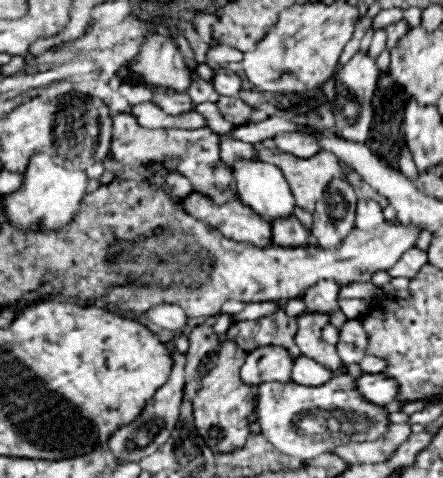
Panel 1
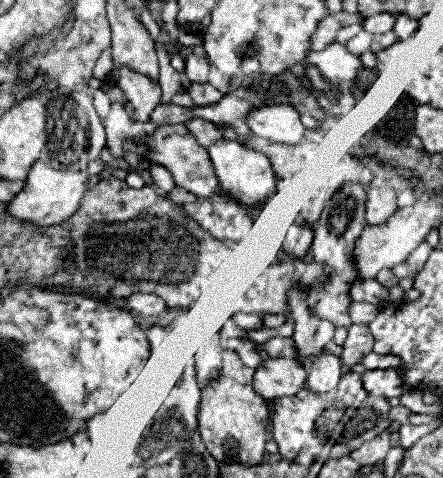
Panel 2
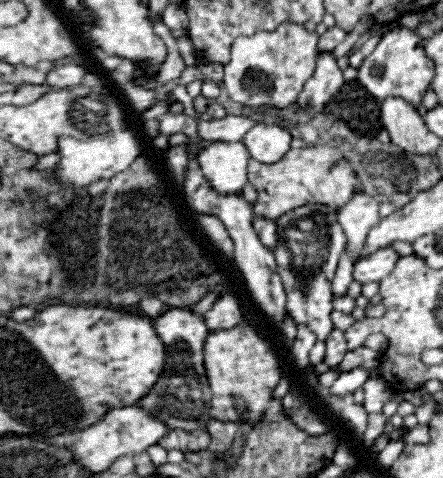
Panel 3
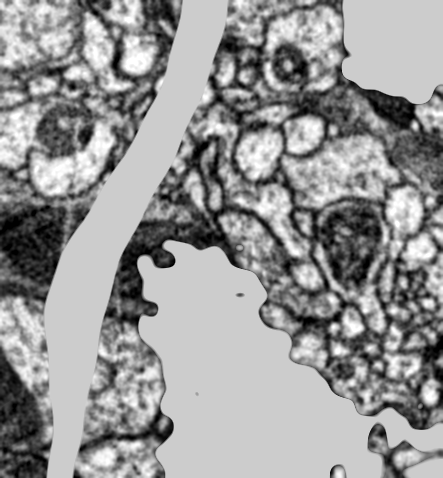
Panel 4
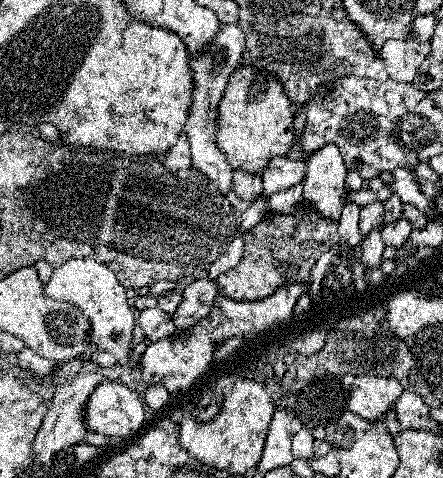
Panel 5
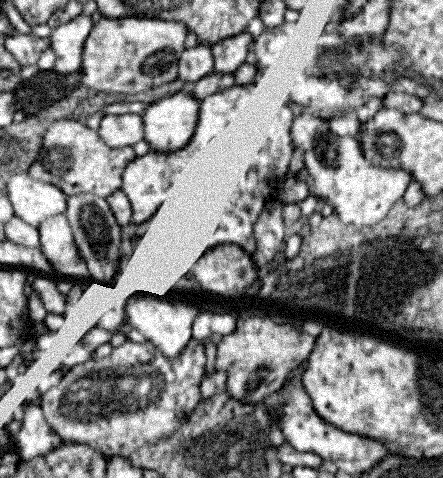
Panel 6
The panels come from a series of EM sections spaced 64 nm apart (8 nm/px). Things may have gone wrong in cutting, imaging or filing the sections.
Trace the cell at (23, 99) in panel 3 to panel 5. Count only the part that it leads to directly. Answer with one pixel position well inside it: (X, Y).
(3, 340)

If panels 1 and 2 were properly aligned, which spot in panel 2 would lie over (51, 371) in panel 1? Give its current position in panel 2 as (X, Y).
(30, 354)

